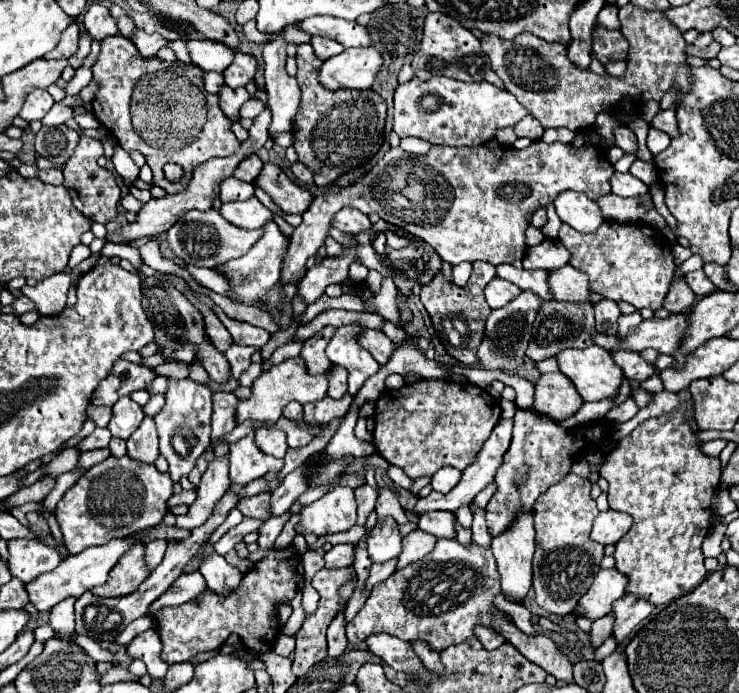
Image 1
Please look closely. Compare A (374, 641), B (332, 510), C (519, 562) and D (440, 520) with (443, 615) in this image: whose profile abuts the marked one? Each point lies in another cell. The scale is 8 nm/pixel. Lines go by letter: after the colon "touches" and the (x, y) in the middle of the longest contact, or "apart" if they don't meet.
A: touches (388, 634)
B: apart
C: touches (496, 569)
D: touches (446, 538)

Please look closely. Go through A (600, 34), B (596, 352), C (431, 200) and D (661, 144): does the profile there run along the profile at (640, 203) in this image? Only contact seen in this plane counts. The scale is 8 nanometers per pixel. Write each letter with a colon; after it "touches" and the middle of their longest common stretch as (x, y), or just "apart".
A: apart
B: apart
C: touches (603, 195)
D: apart

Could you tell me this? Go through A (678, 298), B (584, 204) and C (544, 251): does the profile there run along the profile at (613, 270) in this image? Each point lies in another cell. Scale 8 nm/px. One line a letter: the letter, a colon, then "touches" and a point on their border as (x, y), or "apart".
A: touches (668, 291)
B: touches (581, 231)
C: touches (565, 249)

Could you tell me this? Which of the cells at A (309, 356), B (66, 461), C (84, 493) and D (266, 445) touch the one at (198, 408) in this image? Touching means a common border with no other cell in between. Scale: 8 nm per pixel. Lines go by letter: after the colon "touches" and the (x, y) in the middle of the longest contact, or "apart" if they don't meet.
A: apart
B: apart
C: touches (170, 477)
D: apart

